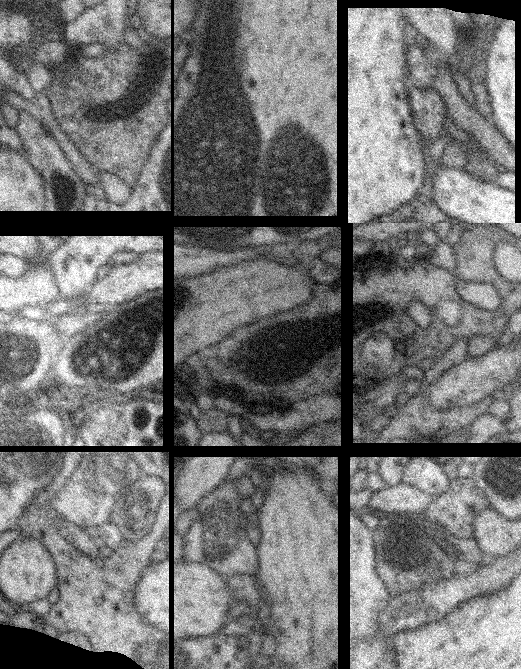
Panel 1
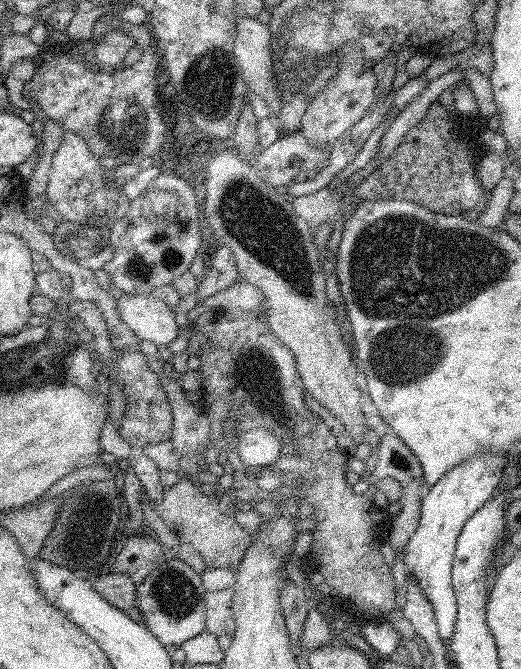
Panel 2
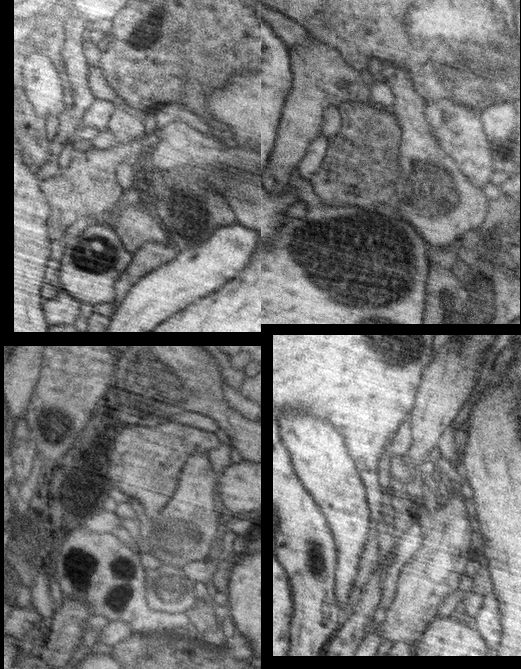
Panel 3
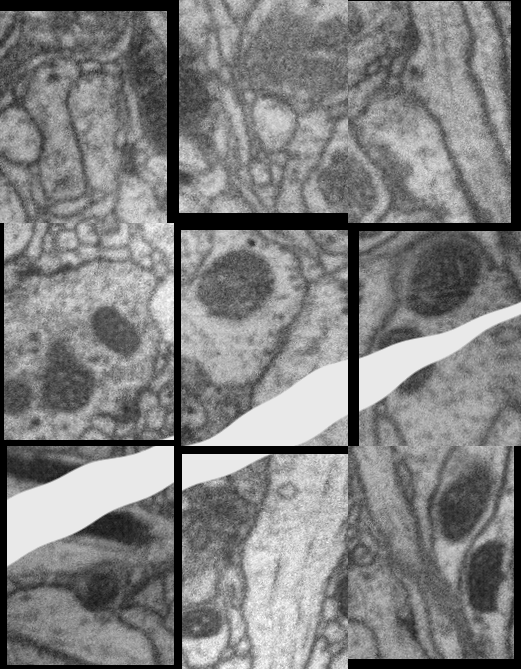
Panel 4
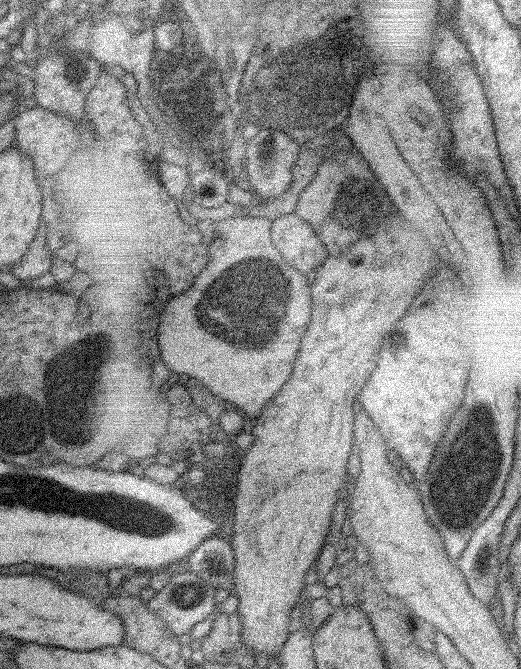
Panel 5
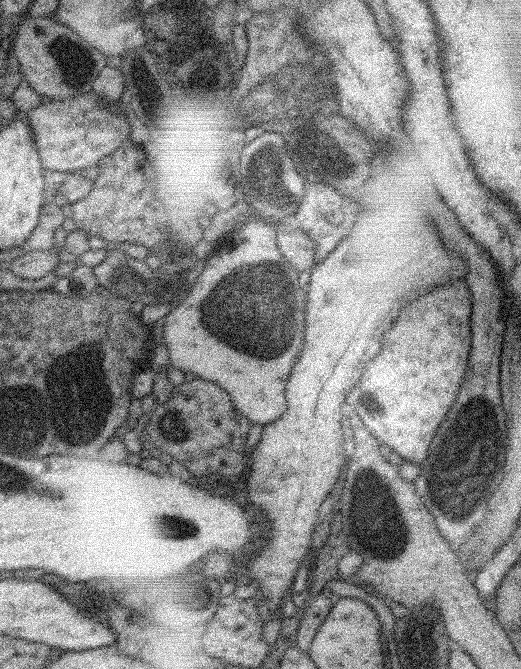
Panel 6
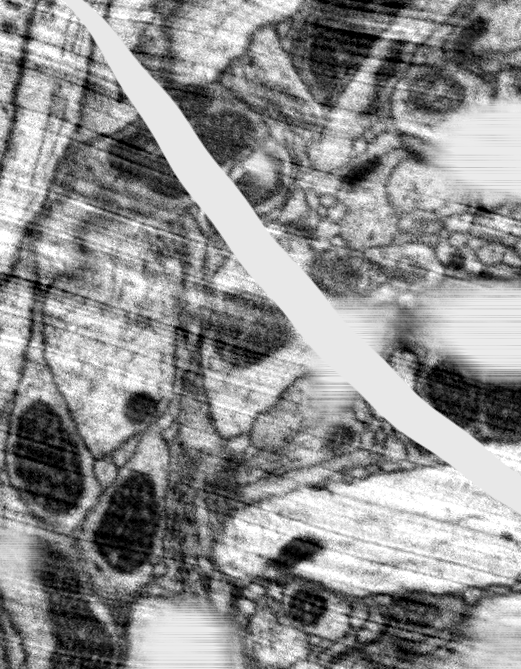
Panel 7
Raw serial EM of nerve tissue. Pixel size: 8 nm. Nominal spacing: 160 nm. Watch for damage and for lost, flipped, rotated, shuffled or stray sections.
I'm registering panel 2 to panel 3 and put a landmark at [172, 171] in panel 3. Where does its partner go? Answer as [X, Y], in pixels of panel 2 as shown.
[101, 508]

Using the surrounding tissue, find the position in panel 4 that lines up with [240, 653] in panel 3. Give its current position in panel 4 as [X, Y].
[20, 286]

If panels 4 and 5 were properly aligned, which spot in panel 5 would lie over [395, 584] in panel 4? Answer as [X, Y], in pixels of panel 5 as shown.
[395, 579]

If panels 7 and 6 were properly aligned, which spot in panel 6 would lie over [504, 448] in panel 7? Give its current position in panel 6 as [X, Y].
[28, 460]

